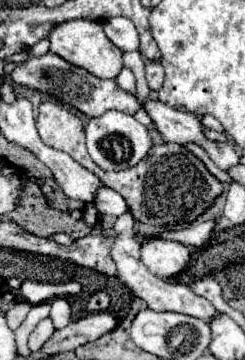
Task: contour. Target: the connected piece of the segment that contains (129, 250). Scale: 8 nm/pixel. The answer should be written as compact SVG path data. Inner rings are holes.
M127 211L125 215L121 215L115 225L113 225L113 237L115 237L115 245L113 245L113 261L117 265L117 278L126 286L132 293L135 293L137 297L141 297L153 311L175 311L175 313L183 313L183 315L191 315L191 317L197 317L197 319L203 319L203 321L209 321L211 317L217 315L215 307L195 295L188 285L183 283L167 283L155 275L151 275L147 271L147 267L141 263L141 243L135 239L137 231L135 231L135 219L133 215Z

